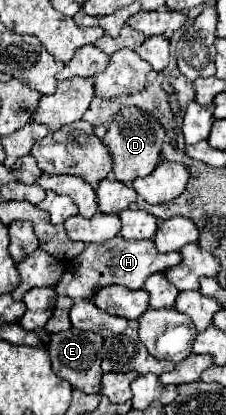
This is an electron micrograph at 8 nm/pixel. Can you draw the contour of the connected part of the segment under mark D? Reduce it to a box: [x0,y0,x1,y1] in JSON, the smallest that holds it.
[104,107,164,183]

